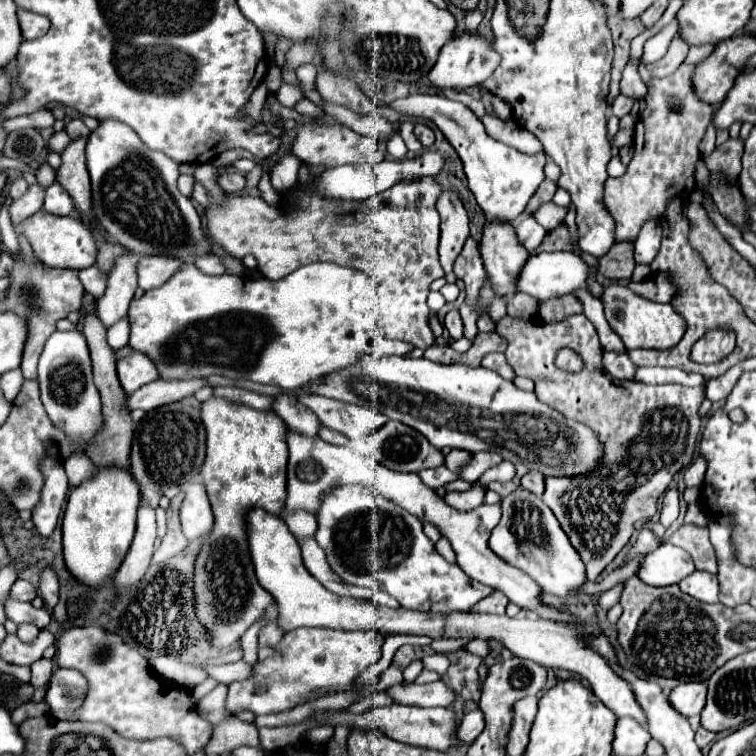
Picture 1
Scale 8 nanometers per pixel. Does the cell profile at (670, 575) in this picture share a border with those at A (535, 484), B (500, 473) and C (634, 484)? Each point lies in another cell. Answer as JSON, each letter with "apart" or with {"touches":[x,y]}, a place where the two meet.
{"A":"apart","B":"apart","C":"apart"}

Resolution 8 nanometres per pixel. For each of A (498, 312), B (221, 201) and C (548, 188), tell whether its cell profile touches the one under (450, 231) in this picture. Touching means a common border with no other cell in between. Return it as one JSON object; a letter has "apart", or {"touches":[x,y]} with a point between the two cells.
{"A":"apart","B":{"touches":[439,232]},"C":"apart"}

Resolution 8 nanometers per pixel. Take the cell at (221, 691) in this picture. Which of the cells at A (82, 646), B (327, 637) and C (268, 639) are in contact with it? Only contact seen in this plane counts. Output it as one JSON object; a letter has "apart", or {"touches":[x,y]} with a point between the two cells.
{"A":{"touches":[202,718]},"B":{"touches":[225,701]},"C":"apart"}

